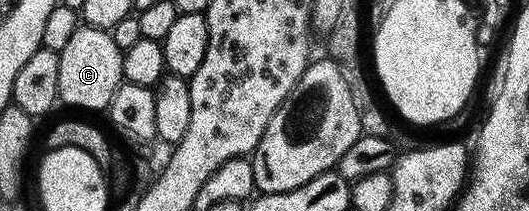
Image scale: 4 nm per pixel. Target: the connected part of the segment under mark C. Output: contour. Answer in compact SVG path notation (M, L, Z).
M81 25L60 51L58 89L65 104L83 109L108 108L119 84L123 81L123 54L108 30Z

